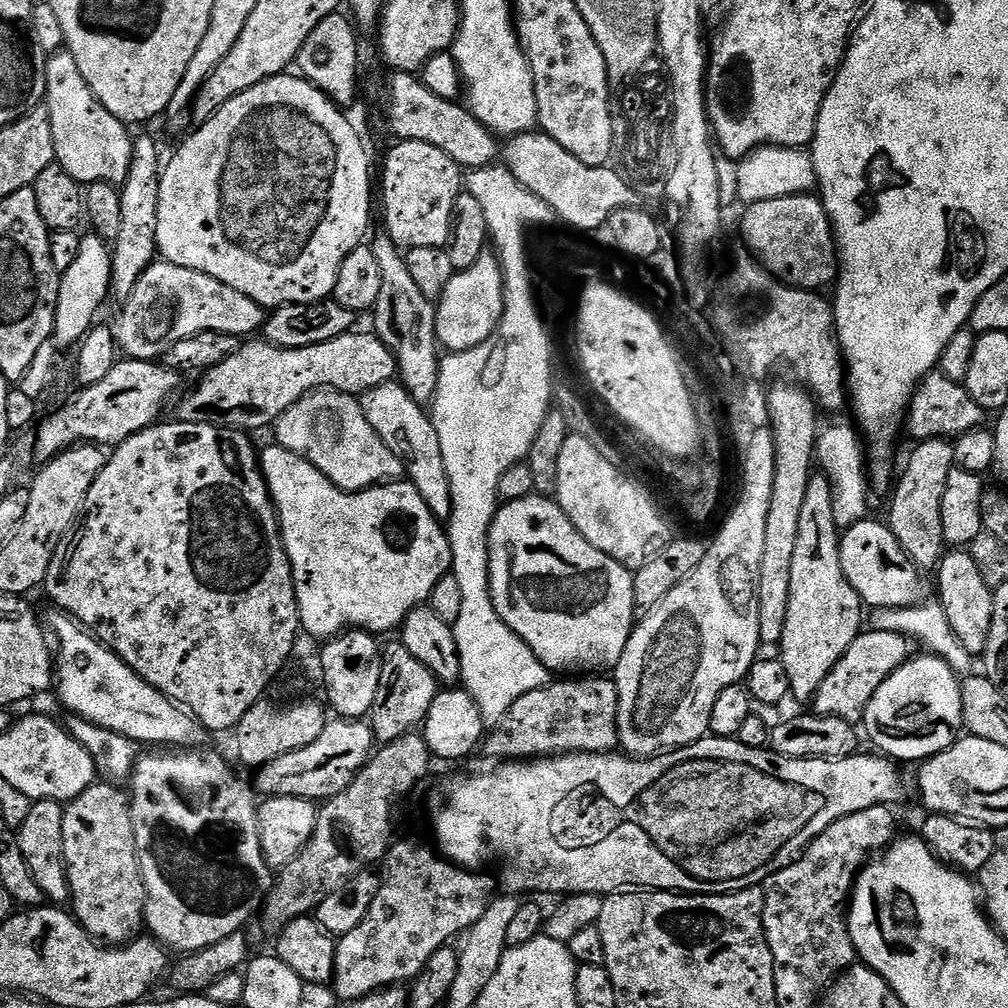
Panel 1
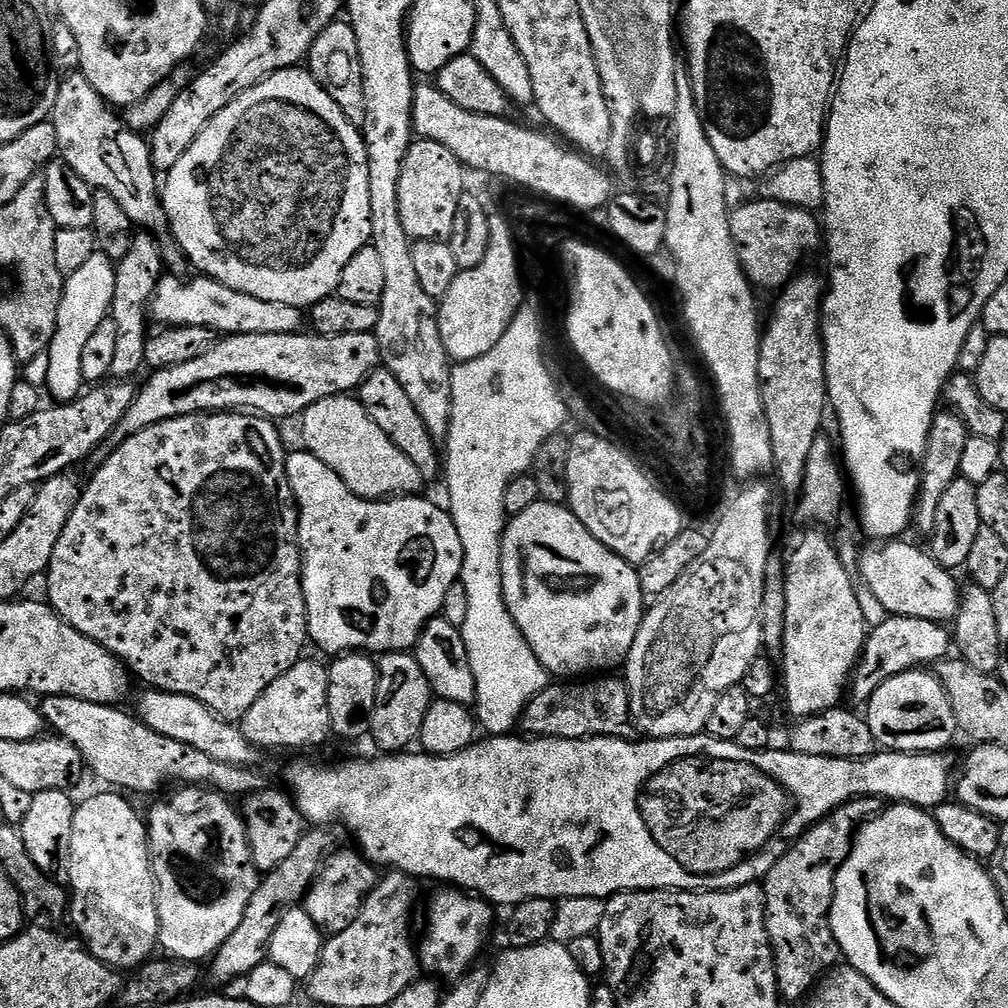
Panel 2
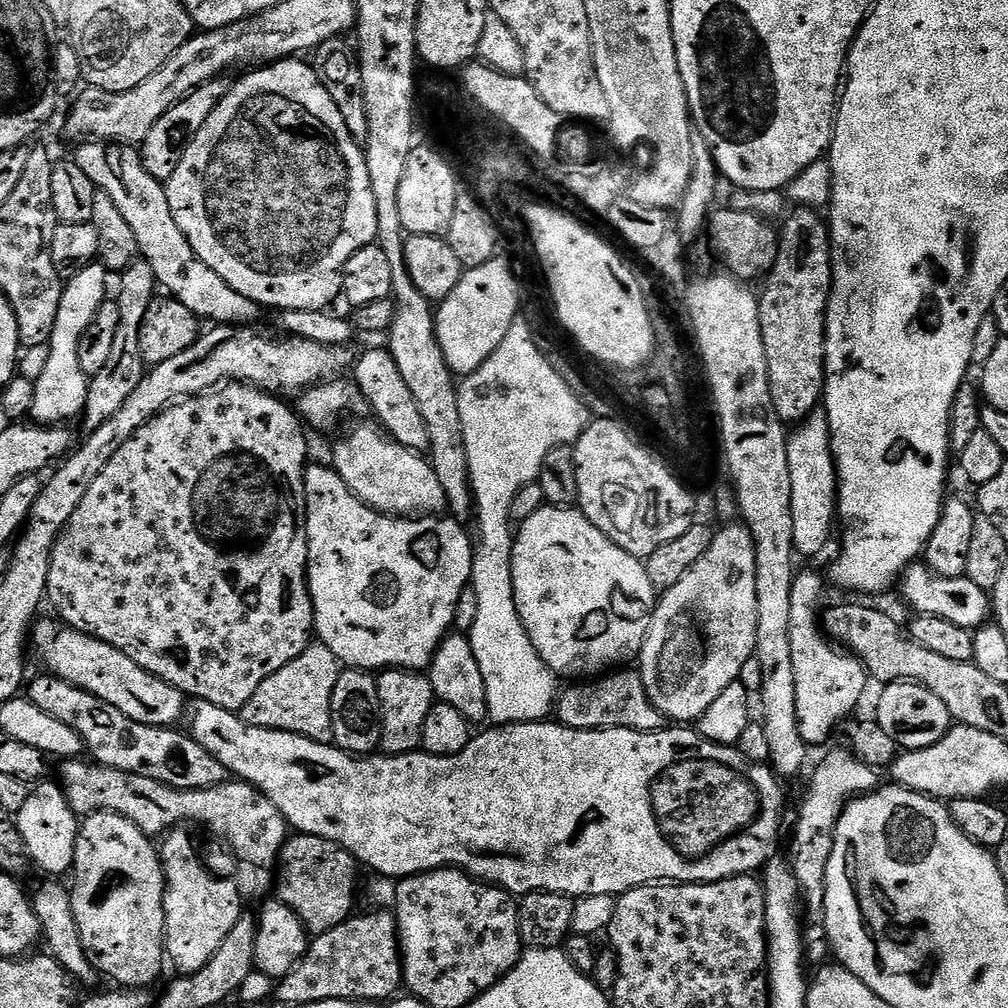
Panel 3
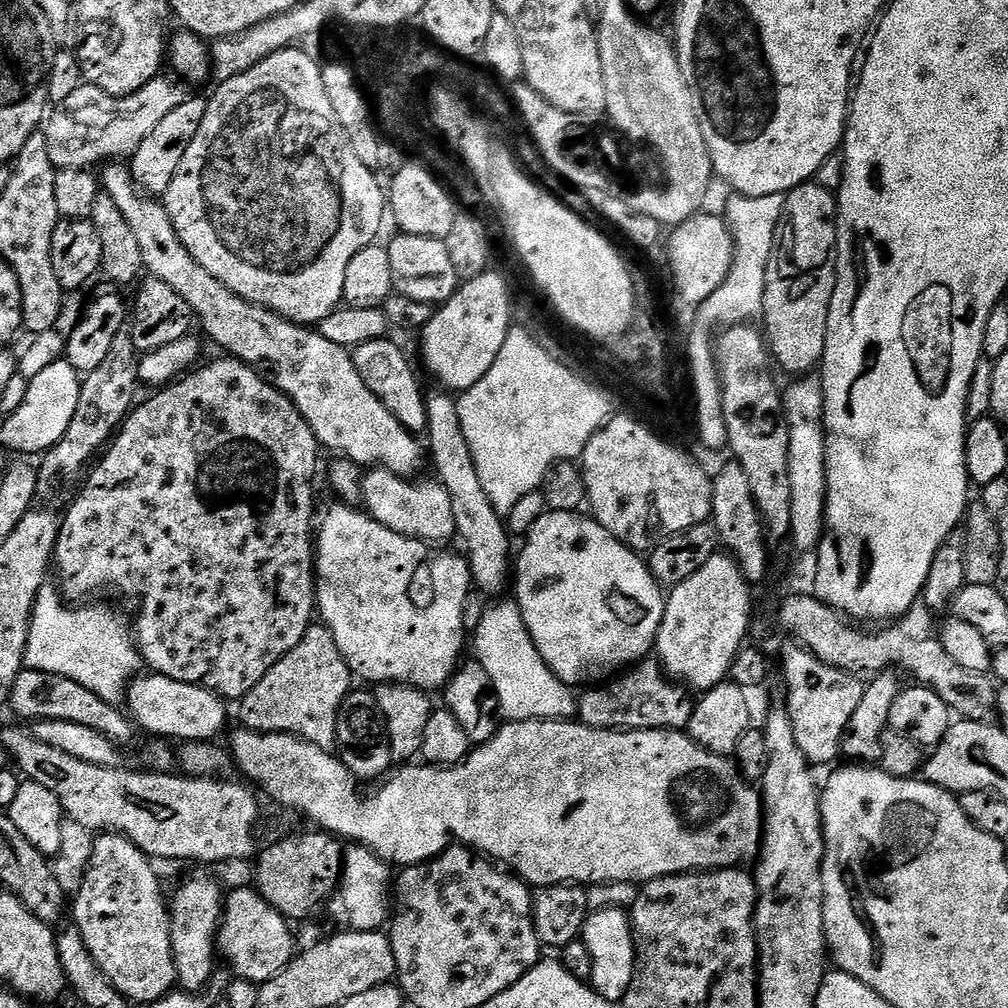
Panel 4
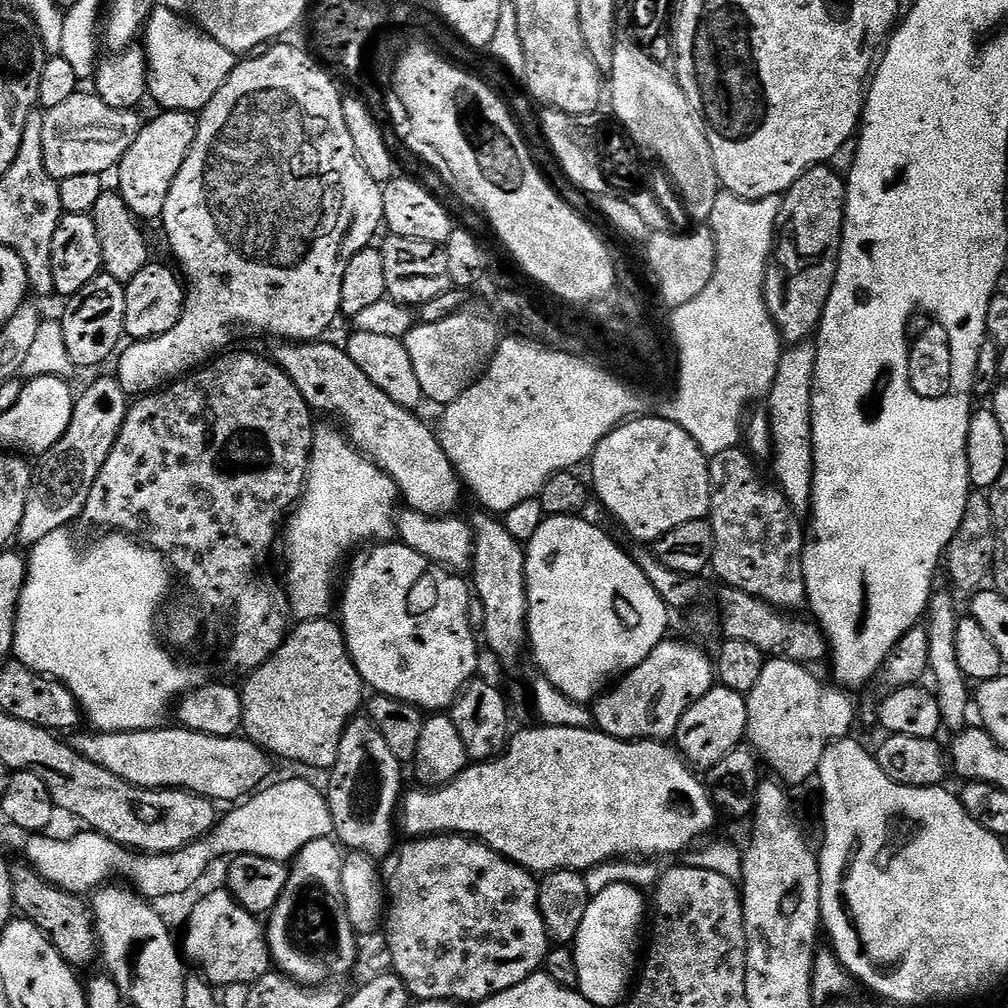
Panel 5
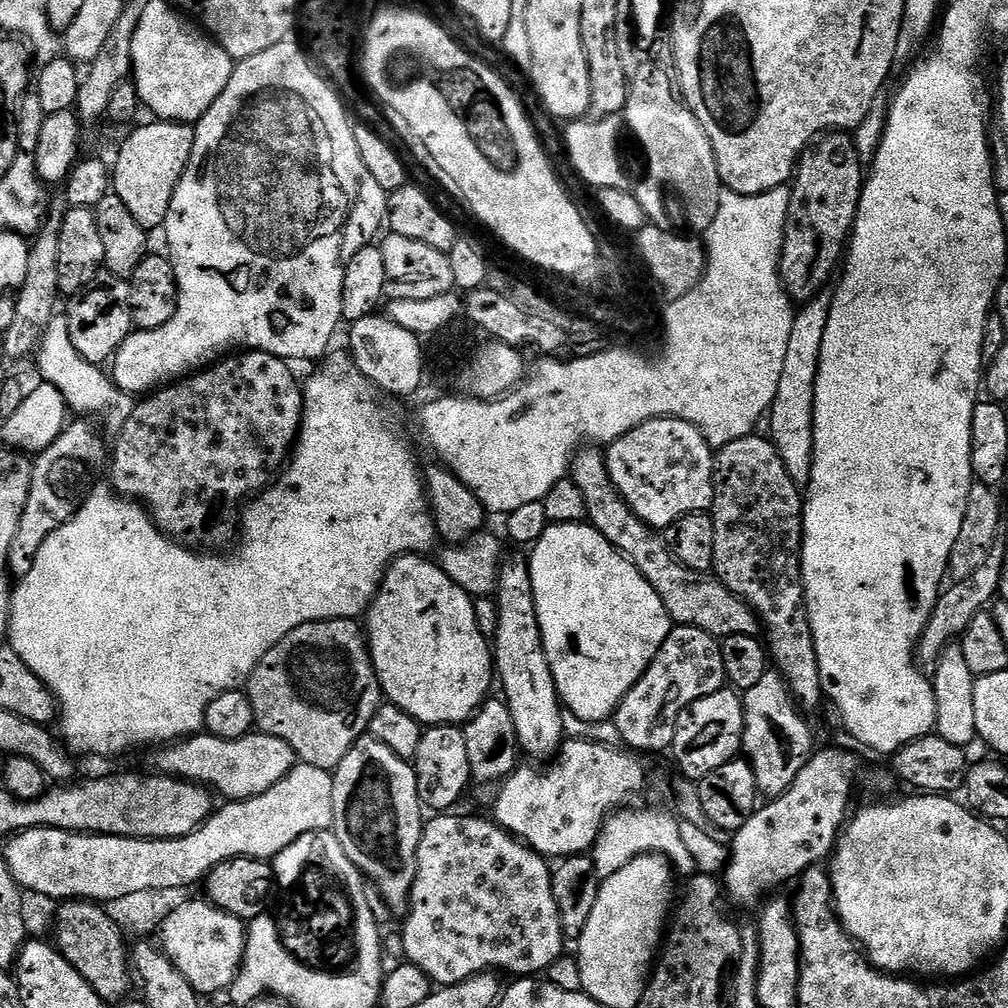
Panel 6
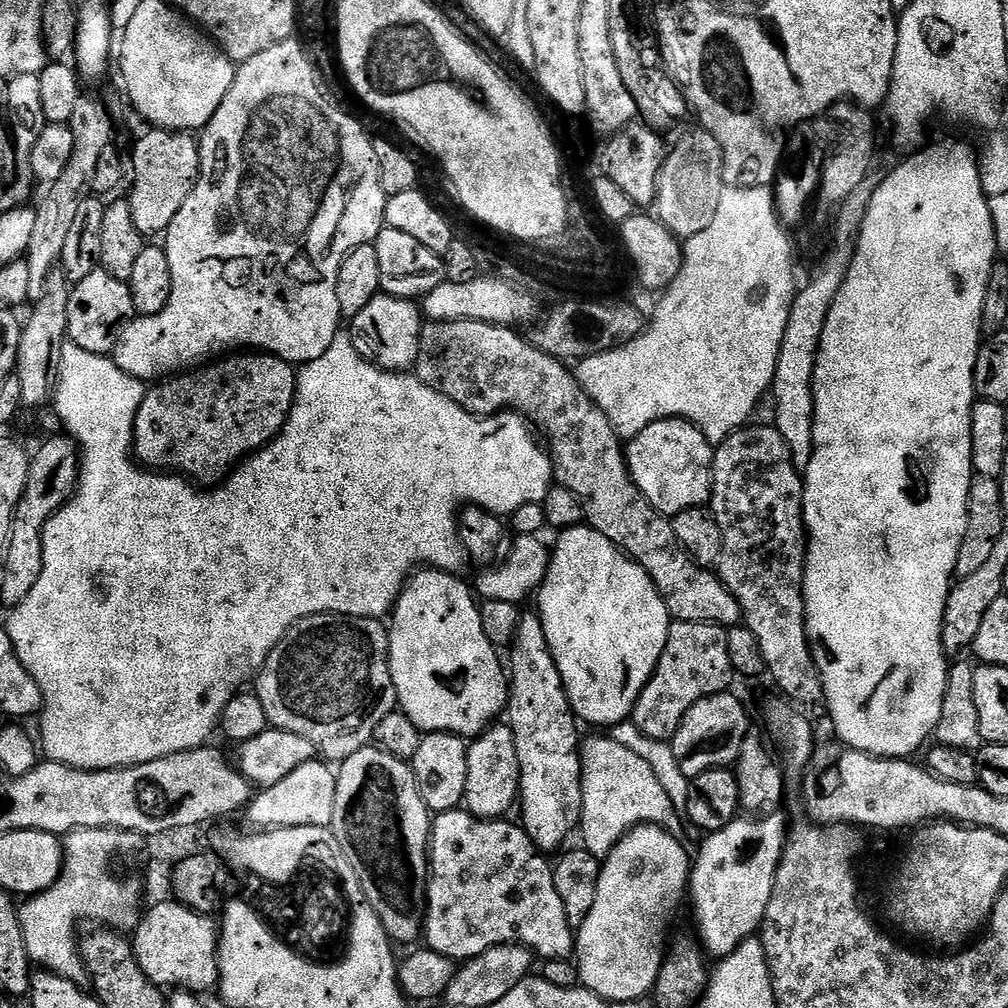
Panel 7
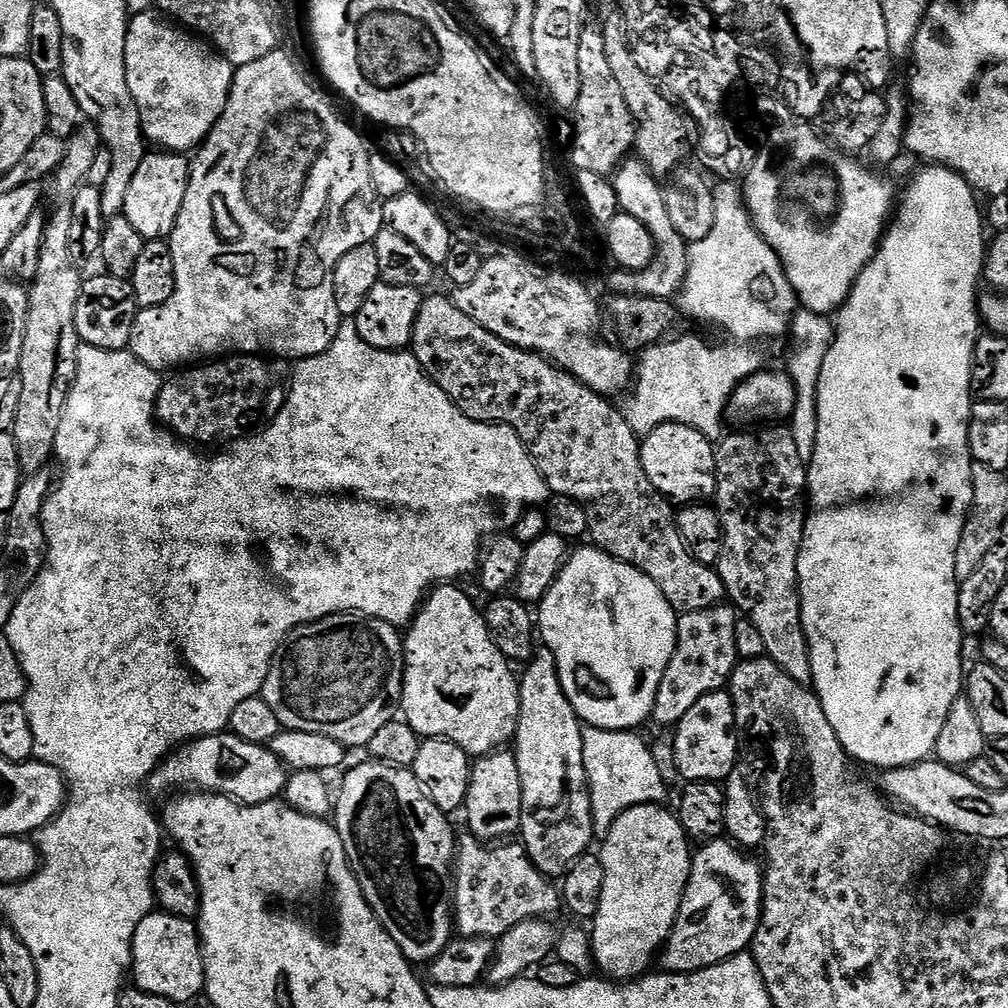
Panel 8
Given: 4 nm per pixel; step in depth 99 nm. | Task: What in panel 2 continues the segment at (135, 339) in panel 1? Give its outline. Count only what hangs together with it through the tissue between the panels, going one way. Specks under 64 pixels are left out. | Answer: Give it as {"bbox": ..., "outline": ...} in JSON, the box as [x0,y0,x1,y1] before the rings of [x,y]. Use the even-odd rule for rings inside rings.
{"bbox":[150,274,302,336],"outline":[[[164,274],[160,279],[156,281],[156,287],[152,290],[150,297],[150,316],[157,320],[157,325],[171,326],[174,328],[181,328],[182,326],[202,326],[203,328],[211,328],[213,333],[216,334],[231,334],[237,336],[238,334],[290,334],[291,332],[300,332],[302,326],[300,326],[300,320],[302,324],[302,312],[301,309],[294,306],[286,306],[282,302],[262,302],[262,298],[250,298],[250,294],[242,294],[241,292],[235,292],[230,290],[224,284],[218,283],[216,280],[209,280],[207,278],[196,278],[200,280],[180,280],[179,275],[176,274]]]}

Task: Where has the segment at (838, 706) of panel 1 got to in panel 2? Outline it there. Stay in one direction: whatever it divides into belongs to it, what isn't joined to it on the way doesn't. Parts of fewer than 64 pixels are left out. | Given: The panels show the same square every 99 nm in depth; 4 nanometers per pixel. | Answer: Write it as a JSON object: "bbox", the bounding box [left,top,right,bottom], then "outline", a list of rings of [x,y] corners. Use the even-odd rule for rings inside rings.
{"bbox":[850,615,954,706],"outline":[[[889,615],[881,624],[875,625],[864,640],[859,662],[852,669],[850,696],[861,706],[867,705],[875,697],[872,695],[887,680],[892,680],[895,676],[918,667],[919,664],[935,666],[939,660],[945,659],[953,651],[954,636],[949,629],[947,632],[944,628],[947,627],[939,620],[893,615]]]}

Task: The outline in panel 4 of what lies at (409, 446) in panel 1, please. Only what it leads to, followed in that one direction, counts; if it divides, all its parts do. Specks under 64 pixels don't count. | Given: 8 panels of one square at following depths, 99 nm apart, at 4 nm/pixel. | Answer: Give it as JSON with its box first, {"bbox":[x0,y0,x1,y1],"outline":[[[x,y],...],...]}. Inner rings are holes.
{"bbox":[351,338,428,434],"outline":[[[392,338],[375,340],[374,342],[362,342],[357,348],[351,349],[352,361],[362,374],[362,382],[378,394],[382,406],[406,426],[406,430],[413,434],[424,434],[428,431],[428,415],[426,414],[426,392],[420,389],[420,380],[408,361],[408,356],[392,341]]]}

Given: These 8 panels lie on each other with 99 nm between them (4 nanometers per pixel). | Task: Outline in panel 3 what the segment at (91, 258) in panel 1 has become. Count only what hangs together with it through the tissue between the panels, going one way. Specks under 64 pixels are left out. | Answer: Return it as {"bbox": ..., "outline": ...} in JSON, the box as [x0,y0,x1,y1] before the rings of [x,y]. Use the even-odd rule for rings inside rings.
{"bbox":[31,262,109,426],"outline":[[[97,262],[86,266],[86,270],[74,274],[64,284],[64,293],[58,302],[58,318],[54,322],[52,337],[47,342],[50,358],[46,358],[46,370],[42,370],[35,381],[31,419],[41,426],[60,426],[68,422],[64,420],[72,420],[75,416],[77,419],[83,413],[88,380],[82,366],[78,366],[78,346],[82,342],[82,334],[86,334],[90,322],[94,322],[98,310],[109,295],[108,279],[108,269]]]}

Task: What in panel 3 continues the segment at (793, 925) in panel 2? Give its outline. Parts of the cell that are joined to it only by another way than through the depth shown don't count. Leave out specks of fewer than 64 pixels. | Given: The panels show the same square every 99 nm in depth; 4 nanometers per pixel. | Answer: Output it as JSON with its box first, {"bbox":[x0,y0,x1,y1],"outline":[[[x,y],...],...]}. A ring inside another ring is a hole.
{"bbox":[786,747,881,961],"outline":[[[847,747],[836,748],[820,765],[816,768],[816,773],[812,776],[812,781],[808,784],[808,793],[804,796],[804,801],[800,804],[800,813],[796,816],[796,825],[792,828],[792,845],[788,848],[786,859],[792,865],[792,873],[794,878],[798,878],[798,886],[800,887],[800,899],[803,907],[806,909],[806,916],[812,920],[816,920],[816,924],[812,924],[803,929],[804,934],[804,955],[809,961],[820,960],[830,952],[828,943],[828,932],[825,930],[824,919],[824,899],[826,898],[826,866],[830,866],[830,850],[834,850],[834,830],[838,818],[844,813],[844,806],[849,800],[863,796],[869,792],[876,791],[881,783],[881,773],[877,769],[872,768],[869,764],[857,758],[856,753]]]}

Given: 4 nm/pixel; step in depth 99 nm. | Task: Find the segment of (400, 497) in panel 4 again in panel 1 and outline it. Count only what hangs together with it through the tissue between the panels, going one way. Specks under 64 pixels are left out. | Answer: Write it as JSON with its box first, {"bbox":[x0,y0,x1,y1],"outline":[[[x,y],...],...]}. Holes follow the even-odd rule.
{"bbox":[274,390,404,492],"outline":[[[317,390],[308,393],[276,419],[274,431],[275,443],[306,458],[306,462],[310,462],[319,472],[326,474],[326,478],[337,484],[343,492],[362,492],[365,488],[376,487],[377,484],[399,481],[404,476],[402,462],[392,453],[390,446],[386,446],[386,442],[378,438],[374,426],[366,422],[366,414],[359,399],[347,396],[344,392]]]}

